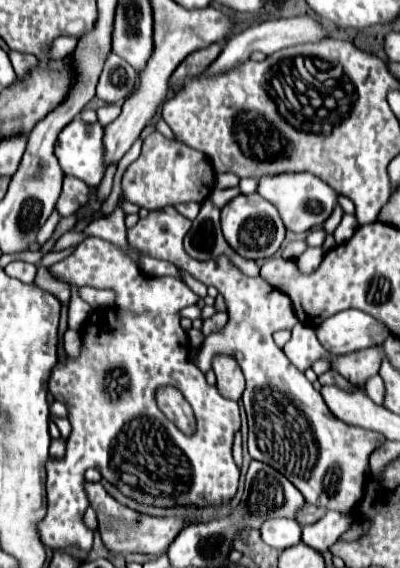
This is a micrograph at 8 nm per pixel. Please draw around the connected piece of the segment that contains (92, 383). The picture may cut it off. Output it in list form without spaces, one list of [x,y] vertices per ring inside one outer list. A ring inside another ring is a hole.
[[[93,236],[47,270],[53,278],[67,284],[113,290],[115,314],[111,316],[111,310],[95,310],[83,328],[85,346],[79,356],[67,356],[65,362],[57,362],[49,376],[49,392],[55,396],[55,400],[65,402],[69,410],[67,420],[71,422],[73,434],[67,438],[65,458],[47,462],[47,518],[39,522],[43,544],[49,548],[67,548],[75,544],[87,552],[92,549],[94,532],[83,524],[83,514],[87,510],[83,474],[87,468],[97,468],[107,482],[139,504],[161,508],[173,508],[177,504],[197,508],[229,504],[239,488],[239,468],[231,456],[233,438],[241,426],[239,404],[221,398],[217,388],[207,384],[205,374],[201,374],[201,370],[189,362],[189,338],[179,324],[179,312],[185,306],[196,304],[199,296],[177,278],[147,276],[117,246]],[[159,386],[175,386],[185,394],[197,418],[197,432],[193,436],[181,434],[161,414],[155,402],[155,390]]]

